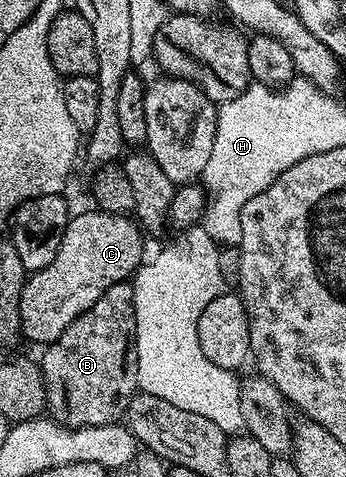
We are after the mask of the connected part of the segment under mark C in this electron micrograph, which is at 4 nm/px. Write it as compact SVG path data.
M98 207L92 210L92 213L76 212L72 216L53 263L39 273L30 274L23 284L19 296L21 334L36 341L39 347L52 345L73 319L89 311L109 287L126 282L144 260L144 234L130 216L104 213Z

